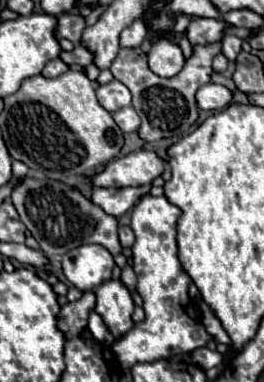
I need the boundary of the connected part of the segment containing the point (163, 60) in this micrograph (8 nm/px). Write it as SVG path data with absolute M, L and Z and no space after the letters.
M167 38L157 40L149 50L149 68L159 76L171 78L181 72L183 64L185 64L185 58L181 48Z

